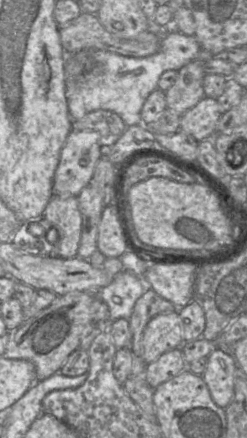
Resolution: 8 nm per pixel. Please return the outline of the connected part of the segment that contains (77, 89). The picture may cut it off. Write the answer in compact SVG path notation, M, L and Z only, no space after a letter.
M173 28L161 36L157 53L142 57L128 57L98 49L81 50L66 56L66 98L72 121L83 118L96 110L108 110L118 114L127 126L141 122L141 109L148 96L158 88L160 76L168 70L179 71L189 62L225 58L225 54L213 57L204 51L195 36L186 36Z

